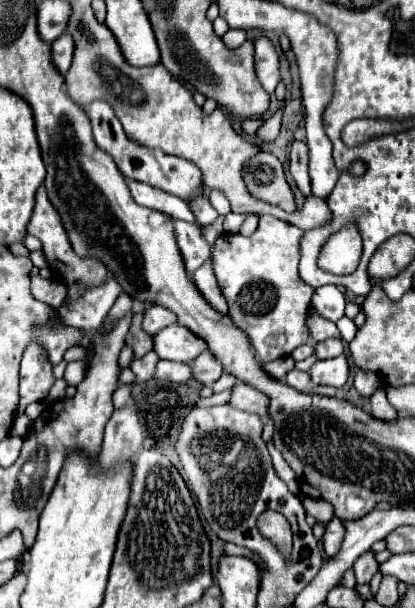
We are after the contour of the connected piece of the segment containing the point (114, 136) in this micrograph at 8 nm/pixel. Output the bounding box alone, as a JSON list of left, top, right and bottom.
[87,101,201,199]

